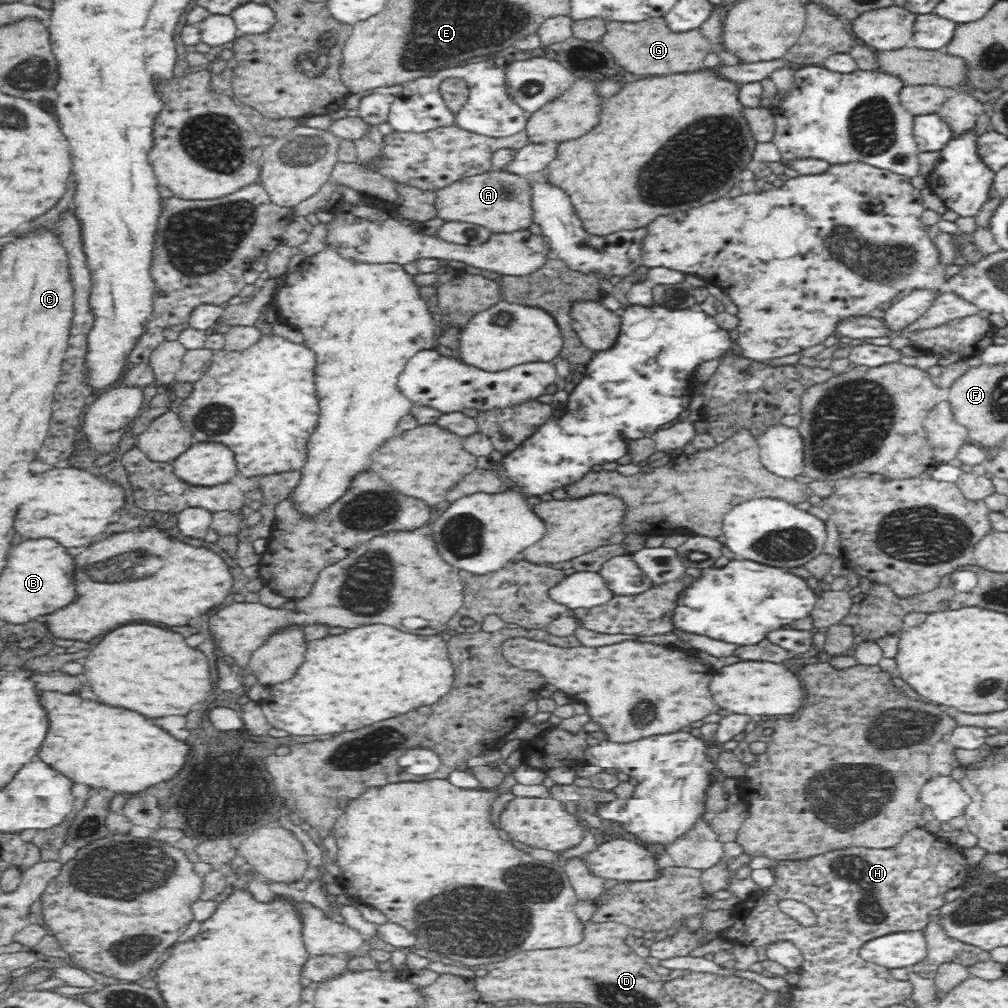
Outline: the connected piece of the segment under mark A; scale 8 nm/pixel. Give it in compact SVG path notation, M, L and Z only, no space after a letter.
M502 171L488 172L463 178L437 190L437 216L486 227L492 233L513 233L528 230L533 223L532 193L528 178Z

